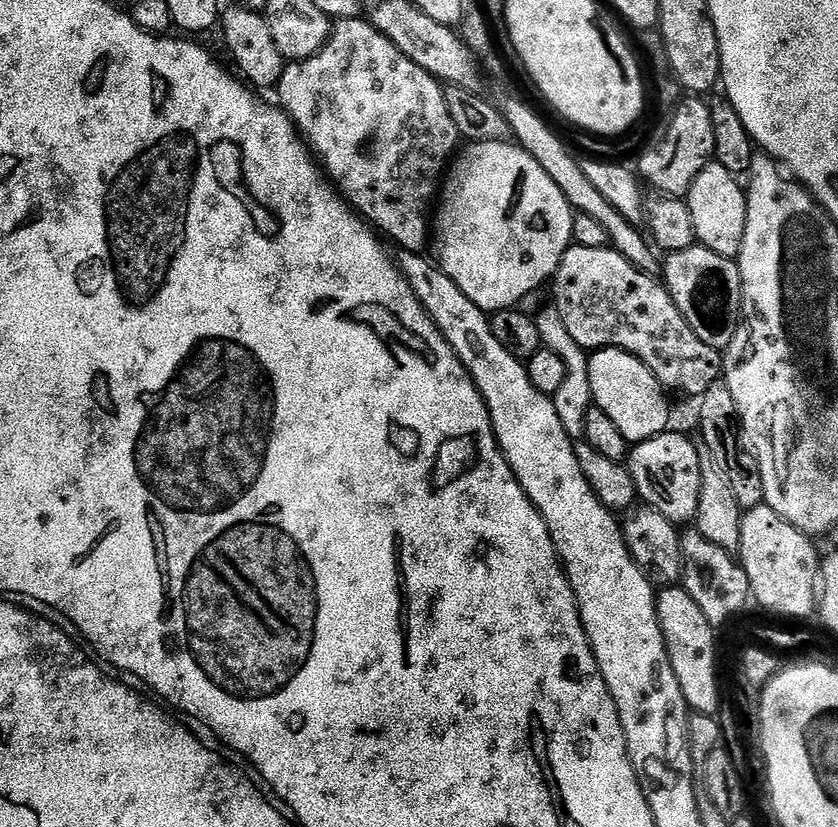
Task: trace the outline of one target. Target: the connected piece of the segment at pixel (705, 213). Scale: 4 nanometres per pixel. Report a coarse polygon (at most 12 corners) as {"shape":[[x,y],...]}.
{"shape":[[710,163],[687,194],[697,241],[739,257],[748,197]]}

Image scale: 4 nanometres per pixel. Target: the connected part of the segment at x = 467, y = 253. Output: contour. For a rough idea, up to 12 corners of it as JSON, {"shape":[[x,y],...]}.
{"shape":[[469,143],[435,263],[491,314],[545,287],[574,209],[519,144]]}

